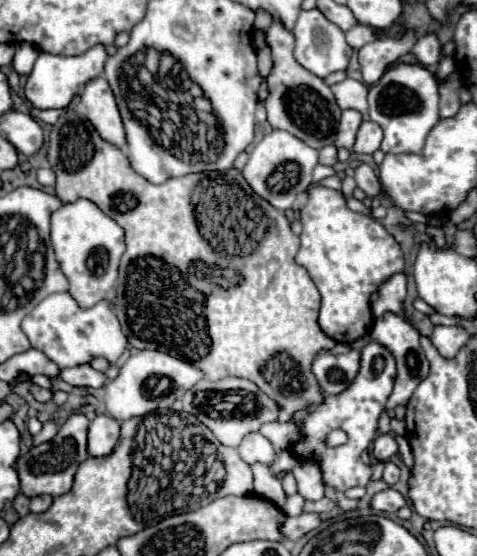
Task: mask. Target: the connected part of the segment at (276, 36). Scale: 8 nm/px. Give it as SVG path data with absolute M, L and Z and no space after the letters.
M272 22L266 30L264 42L272 52L272 70L268 74L268 98L264 100L268 110L268 122L272 128L286 130L296 138L304 140L308 146L320 150L322 146L334 144L336 130L342 110L336 104L332 90L324 84L322 78L310 74L294 60L294 34L286 30L280 22Z

